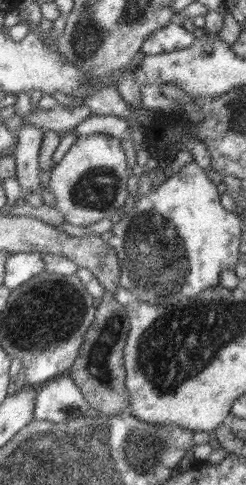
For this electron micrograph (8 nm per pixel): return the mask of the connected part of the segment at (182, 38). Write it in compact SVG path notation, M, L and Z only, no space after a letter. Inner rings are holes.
M179 19L170 22L166 27L152 32L140 48L144 55L158 55L165 52L185 49L194 43L198 34L185 30Z

